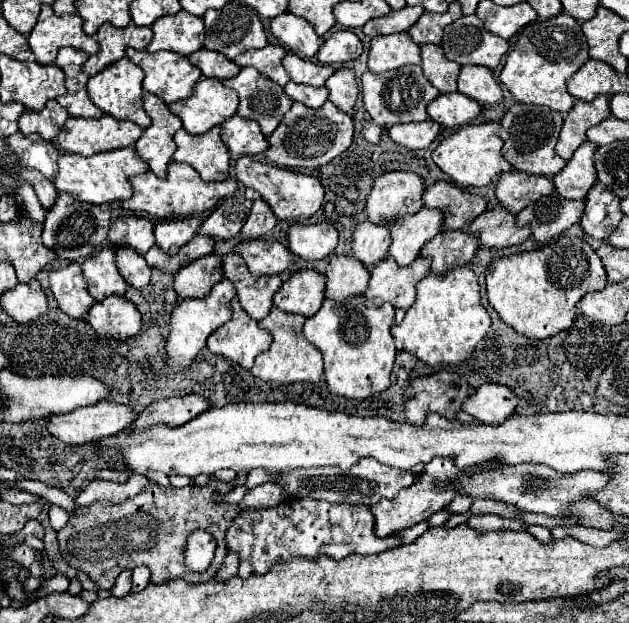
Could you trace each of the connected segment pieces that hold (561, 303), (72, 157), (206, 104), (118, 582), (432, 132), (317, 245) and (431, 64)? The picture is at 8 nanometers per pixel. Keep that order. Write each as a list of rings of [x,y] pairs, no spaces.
[[[563,236],[541,250],[493,260],[485,280],[487,300],[499,318],[515,332],[535,340],[545,340],[571,328],[581,296],[607,286],[607,274],[595,250],[583,238],[571,236]]]
[[[133,148],[109,150],[95,156],[79,156],[79,154],[63,154],[59,156],[59,170],[53,178],[57,192],[67,192],[79,202],[105,204],[113,200],[127,200],[131,196],[129,176],[147,172],[147,164],[137,156]]]
[[[201,78],[191,98],[169,106],[183,120],[183,128],[191,134],[203,134],[213,126],[235,116],[239,106],[237,94],[223,86],[217,78]]]
[[[124,570],[116,578],[114,585],[110,589],[111,594],[121,598],[131,591],[132,570]]]
[[[435,120],[395,124],[389,128],[391,140],[407,150],[427,148],[437,138],[437,134],[439,134],[439,124]]]
[[[331,222],[309,224],[309,226],[293,224],[289,228],[287,240],[295,256],[303,260],[321,260],[335,250],[339,242],[339,232]]]
[[[423,44],[421,46],[421,68],[427,76],[427,80],[439,90],[439,92],[455,92],[457,90],[457,76],[461,72],[461,66],[449,58],[445,58],[443,48],[437,44]]]

